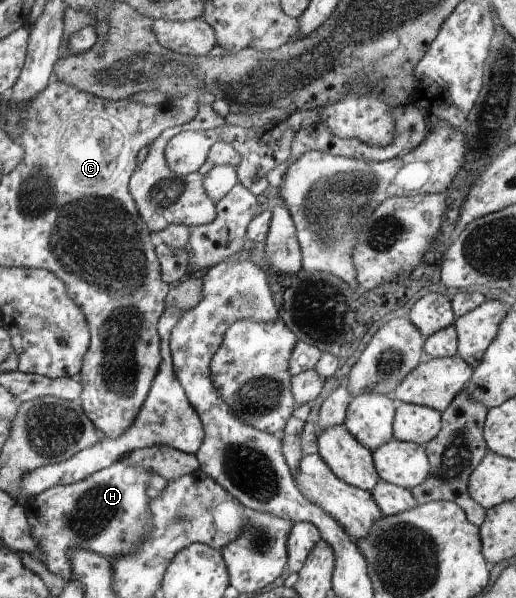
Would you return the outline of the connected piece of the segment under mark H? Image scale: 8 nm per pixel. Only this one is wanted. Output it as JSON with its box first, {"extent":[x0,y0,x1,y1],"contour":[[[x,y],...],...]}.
{"extent":[26,460,154,581],"contour":[[[124,460],[82,481],[56,486],[35,495],[27,503],[26,512],[33,534],[47,555],[44,564],[48,569],[69,581],[74,578],[71,557],[76,548],[86,548],[112,560],[124,551],[127,554],[139,548],[154,525],[148,495],[153,477],[151,470]]]}

